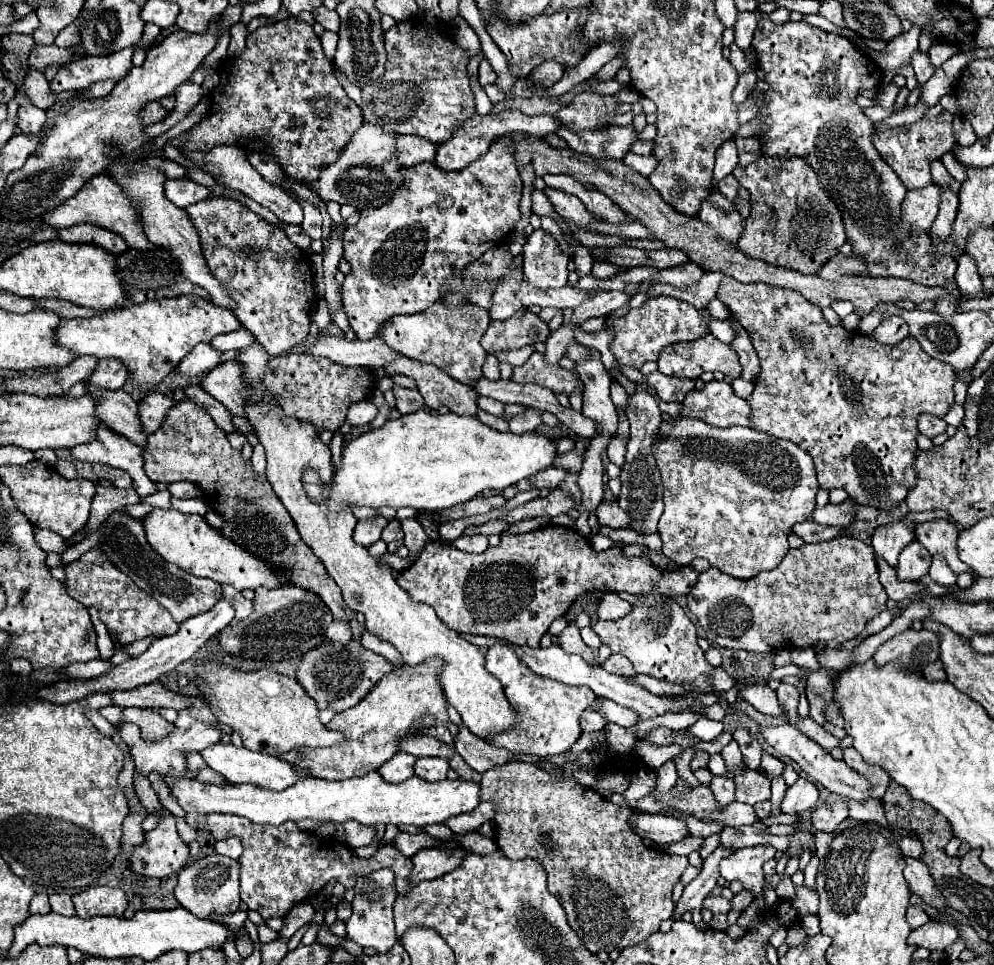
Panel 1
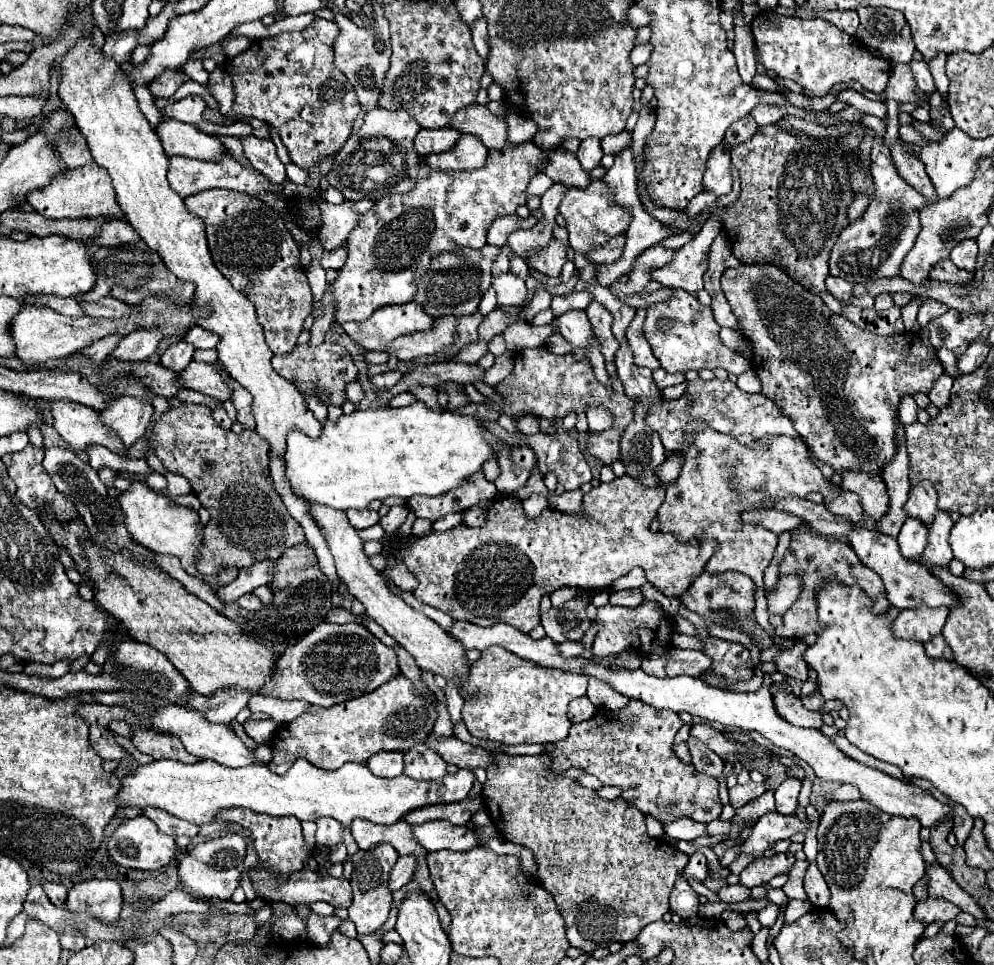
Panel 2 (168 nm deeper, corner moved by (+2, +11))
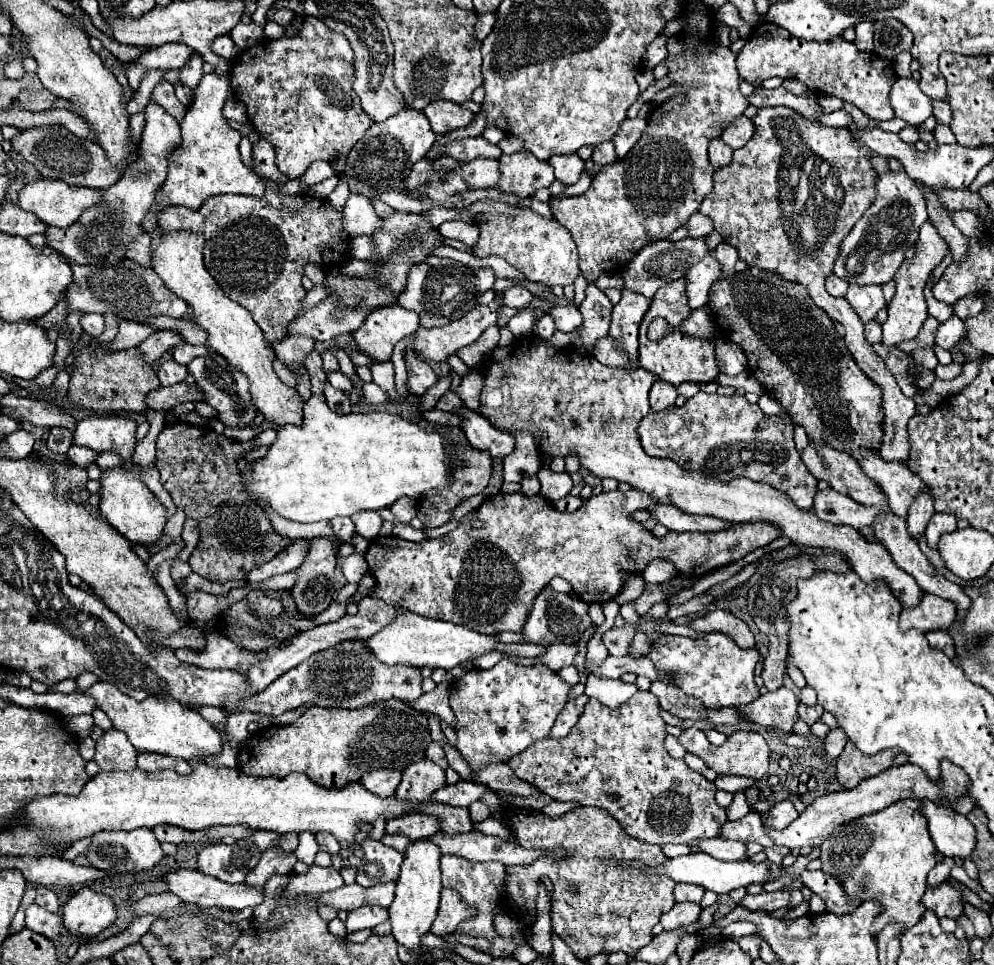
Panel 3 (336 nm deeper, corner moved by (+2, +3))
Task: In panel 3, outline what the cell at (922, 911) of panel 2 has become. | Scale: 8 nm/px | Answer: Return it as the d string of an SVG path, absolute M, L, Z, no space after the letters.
M943 882L937 888L929 888L923 896L923 906L937 914L937 918L951 918L957 920L963 914L963 896L957 888Z

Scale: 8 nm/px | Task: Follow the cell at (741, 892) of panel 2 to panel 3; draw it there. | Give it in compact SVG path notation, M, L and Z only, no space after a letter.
M779 890L779 892L747 894L739 904L743 908L747 908L747 910L765 910L765 912L771 912L771 910L789 906L789 892L787 890Z

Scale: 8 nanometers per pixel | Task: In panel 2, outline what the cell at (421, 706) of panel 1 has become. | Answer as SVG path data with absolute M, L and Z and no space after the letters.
M401 674L393 678L393 682L387 682L387 686L363 694L363 698L353 698L351 702L331 708L311 706L311 710L303 712L293 722L281 724L267 742L273 750L273 758L267 766L275 774L285 774L297 758L305 758L317 768L337 770L345 762L367 762L369 756L383 750L407 752L415 744L425 742L435 718L435 704Z

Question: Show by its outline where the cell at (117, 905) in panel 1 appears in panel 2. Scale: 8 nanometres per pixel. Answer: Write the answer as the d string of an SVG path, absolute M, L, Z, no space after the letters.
M87 880L69 890L67 910L85 912L103 922L115 922L121 912L121 888L115 880Z

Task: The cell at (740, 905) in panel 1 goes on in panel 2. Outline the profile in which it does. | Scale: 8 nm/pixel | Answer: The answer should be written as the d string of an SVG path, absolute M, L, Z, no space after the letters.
M791 852L775 854L773 858L757 858L741 872L741 884L749 886L749 888L765 884L779 874L787 874L791 870L791 866L795 864L795 860L797 858Z

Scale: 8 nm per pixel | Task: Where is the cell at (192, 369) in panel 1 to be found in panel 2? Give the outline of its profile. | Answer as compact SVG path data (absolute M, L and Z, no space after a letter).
M175 342L161 354L161 364L173 372L183 372L187 364L193 360L193 346L187 346L187 342Z

